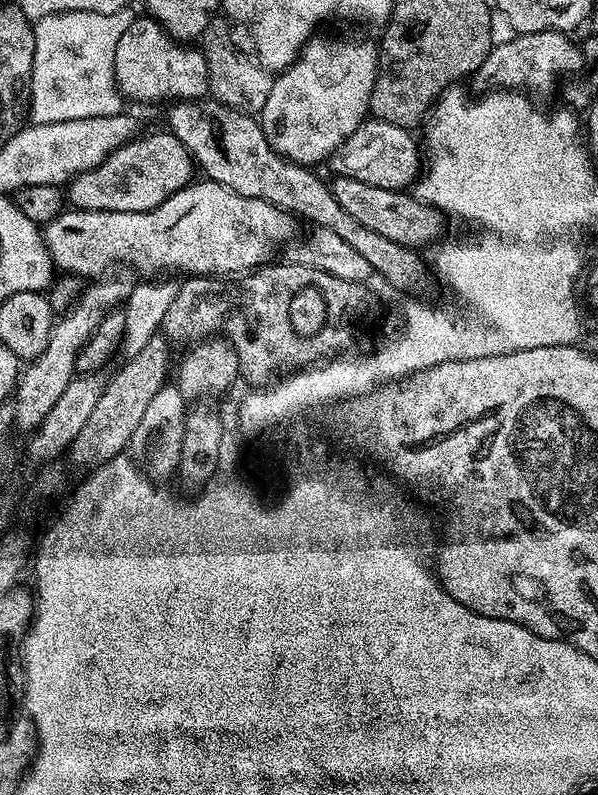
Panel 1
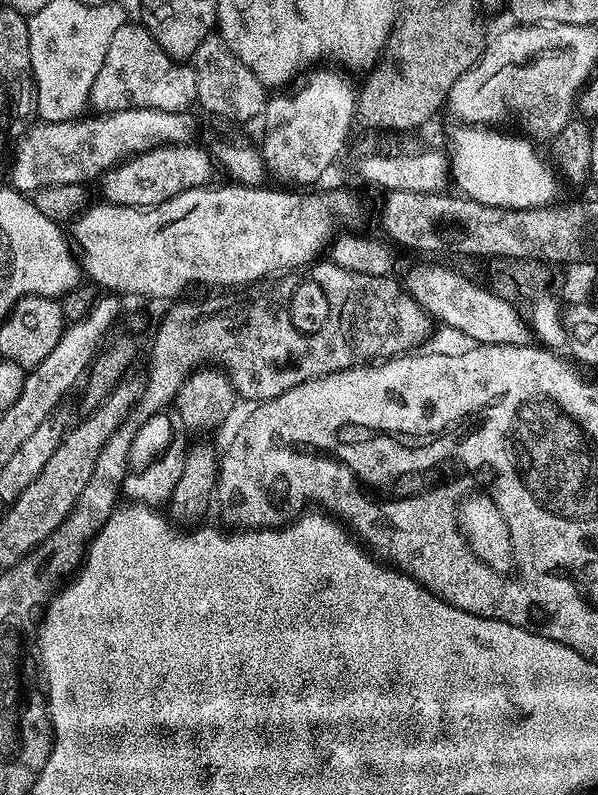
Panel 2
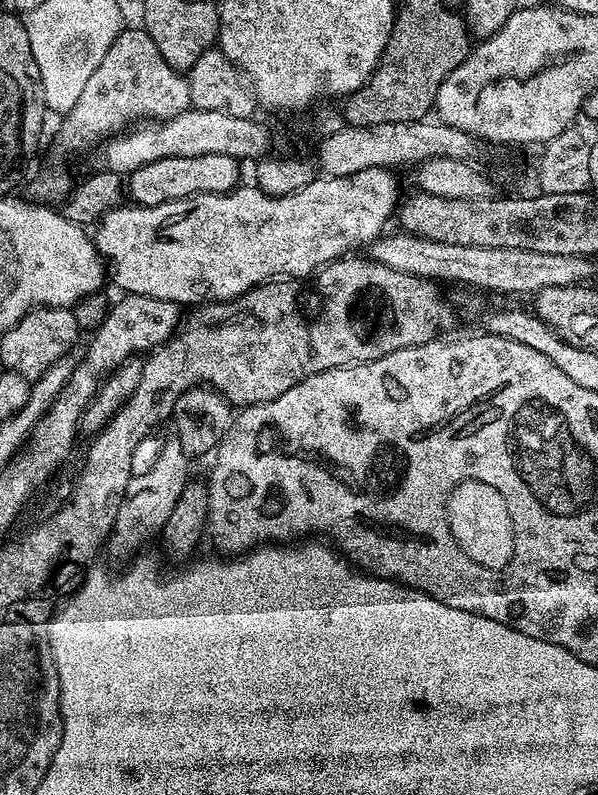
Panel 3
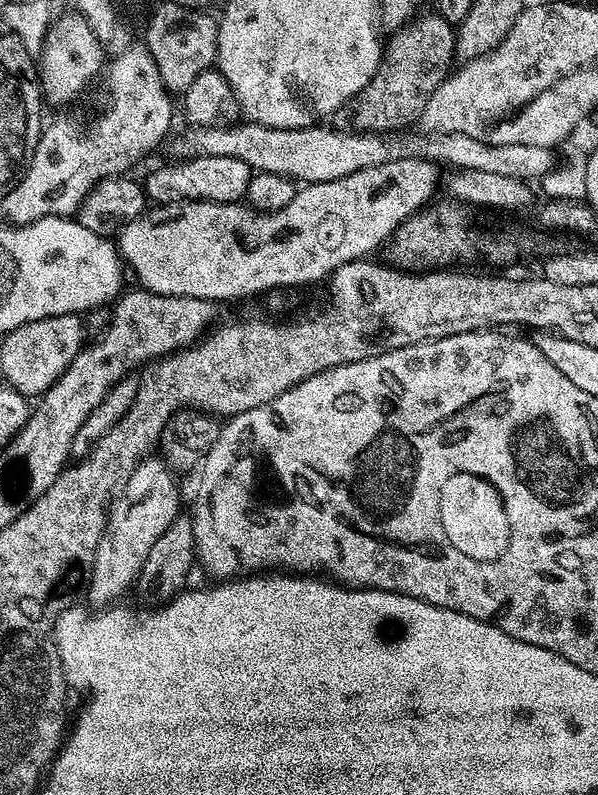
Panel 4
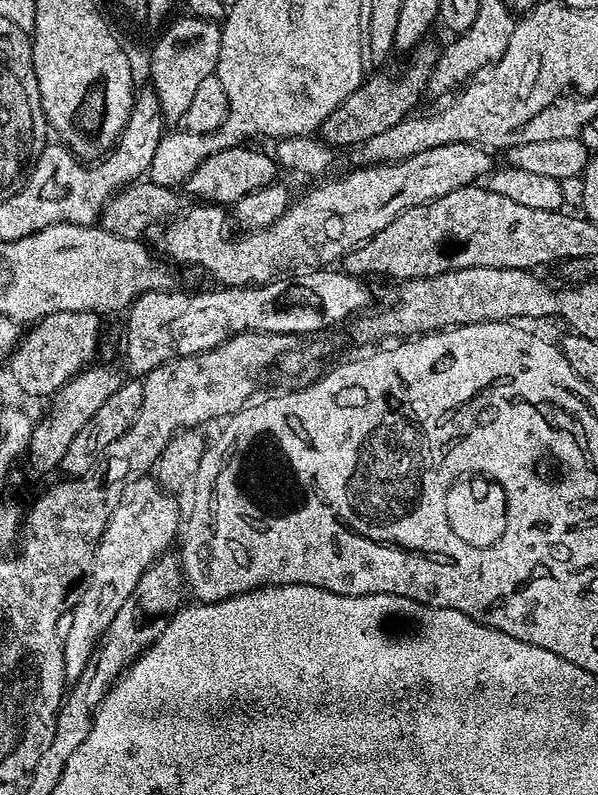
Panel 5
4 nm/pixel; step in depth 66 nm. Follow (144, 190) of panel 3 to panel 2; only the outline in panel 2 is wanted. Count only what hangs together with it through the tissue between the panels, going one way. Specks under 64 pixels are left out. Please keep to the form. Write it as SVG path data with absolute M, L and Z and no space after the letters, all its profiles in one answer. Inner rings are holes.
M196 142L162 144L129 156L115 168L99 177L100 192L109 204L131 208L153 208L191 188L203 188L213 179L214 160L207 147L199 148Z

